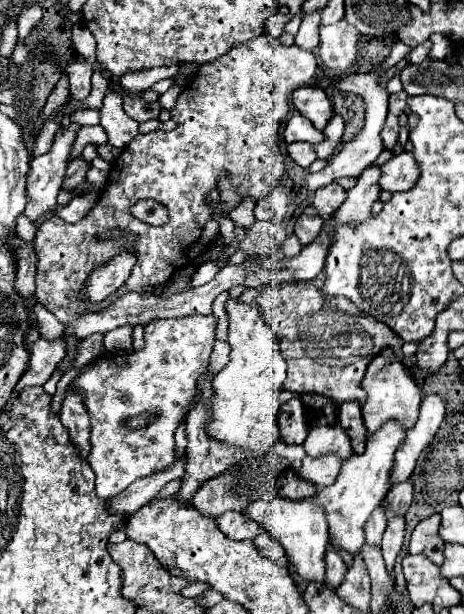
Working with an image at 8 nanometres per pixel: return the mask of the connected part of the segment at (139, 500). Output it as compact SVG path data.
M186 456L184 458L176 458L176 464L170 464L166 470L156 472L154 476L136 480L134 484L130 484L130 488L126 488L126 492L118 494L112 500L110 510L114 512L122 512L124 516L136 512L138 508L142 508L144 504L148 504L154 496L158 496L158 492L172 480L182 478L186 470Z

